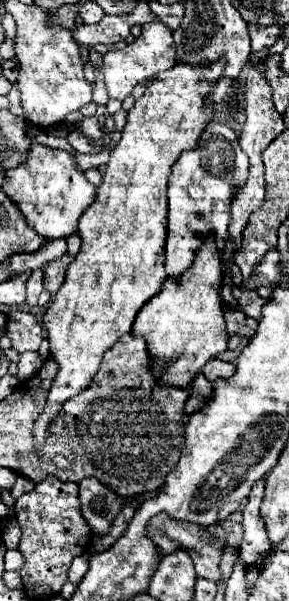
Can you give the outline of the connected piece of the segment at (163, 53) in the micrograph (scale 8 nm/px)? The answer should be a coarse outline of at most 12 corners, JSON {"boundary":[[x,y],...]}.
{"boundary":[[153,20],[134,42],[109,50],[101,72],[109,98],[173,68],[173,32]]}

